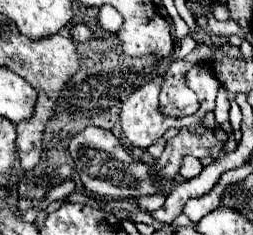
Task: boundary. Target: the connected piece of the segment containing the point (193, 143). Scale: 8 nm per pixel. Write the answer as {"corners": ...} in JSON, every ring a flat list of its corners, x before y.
{"corners":[[203,122,191,128,181,128,181,132,167,142,161,158,157,160,157,176,161,176,161,180,175,178,179,162,185,154,205,158,211,154,219,154,223,146,225,142,215,136,215,128,207,128,203,126]]}

